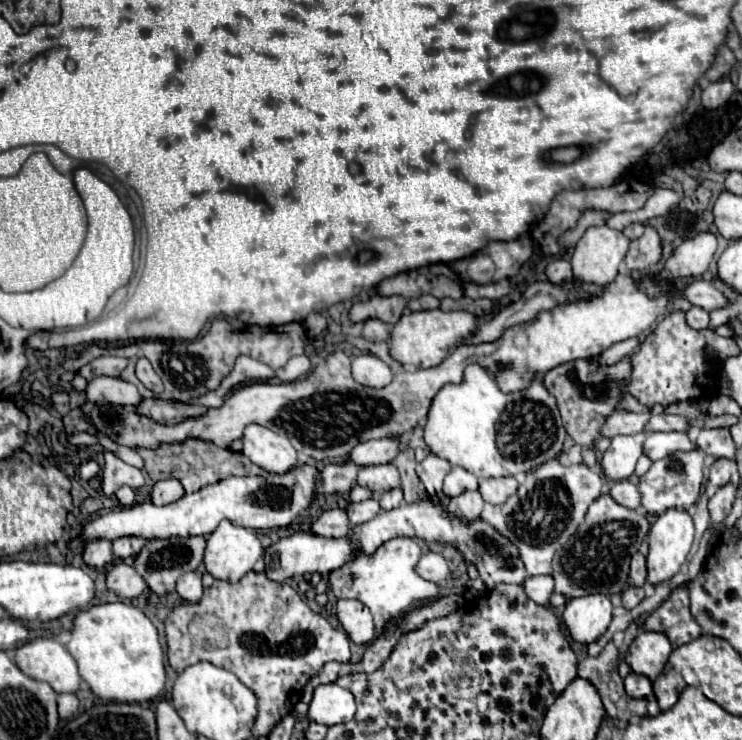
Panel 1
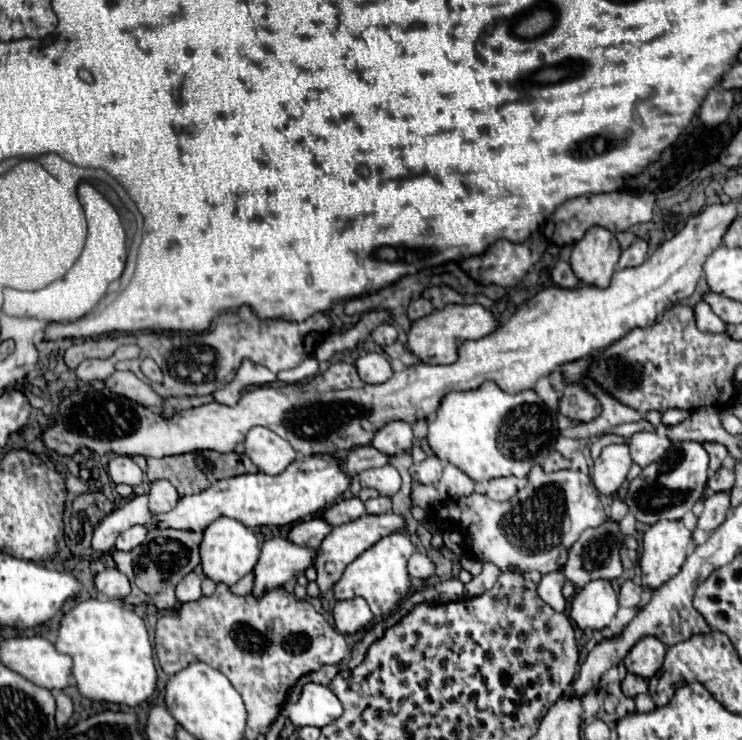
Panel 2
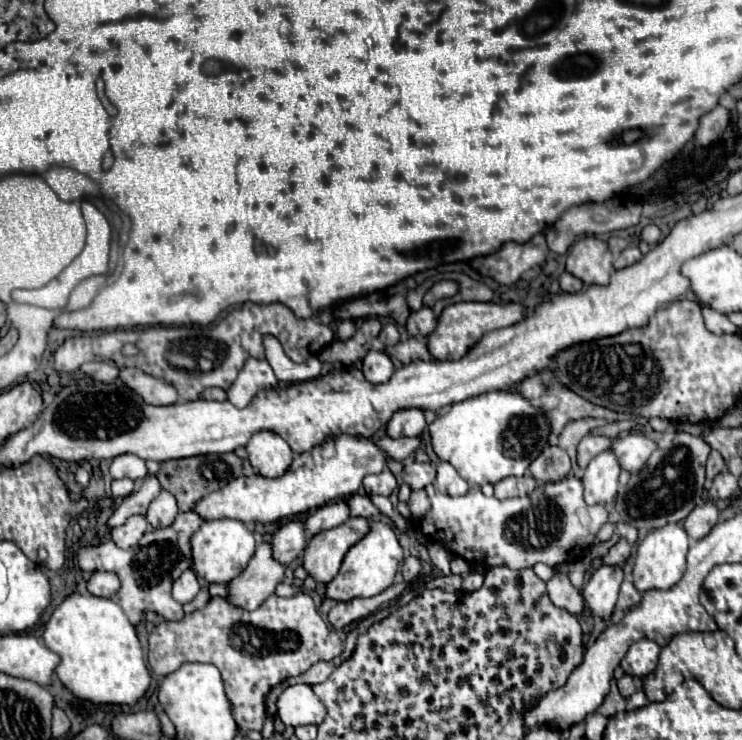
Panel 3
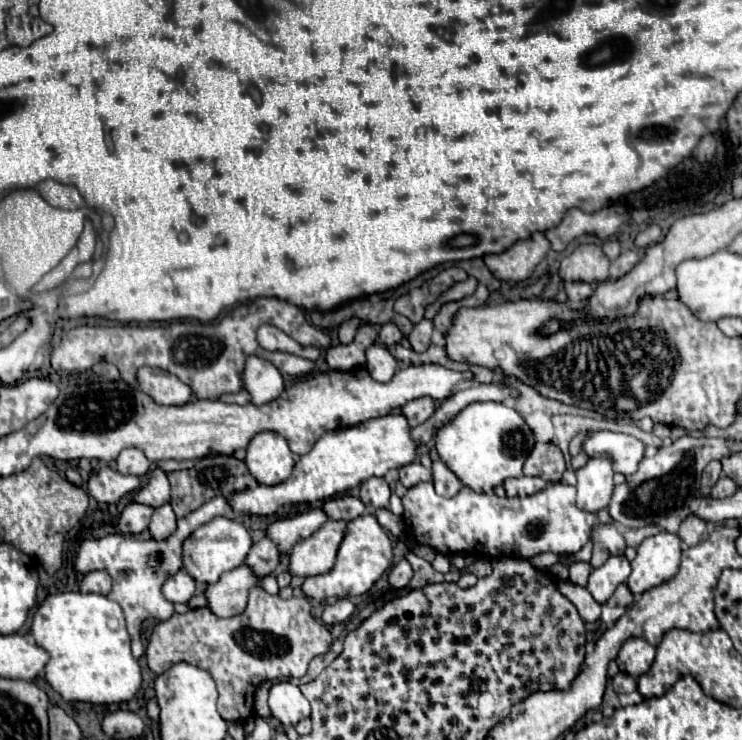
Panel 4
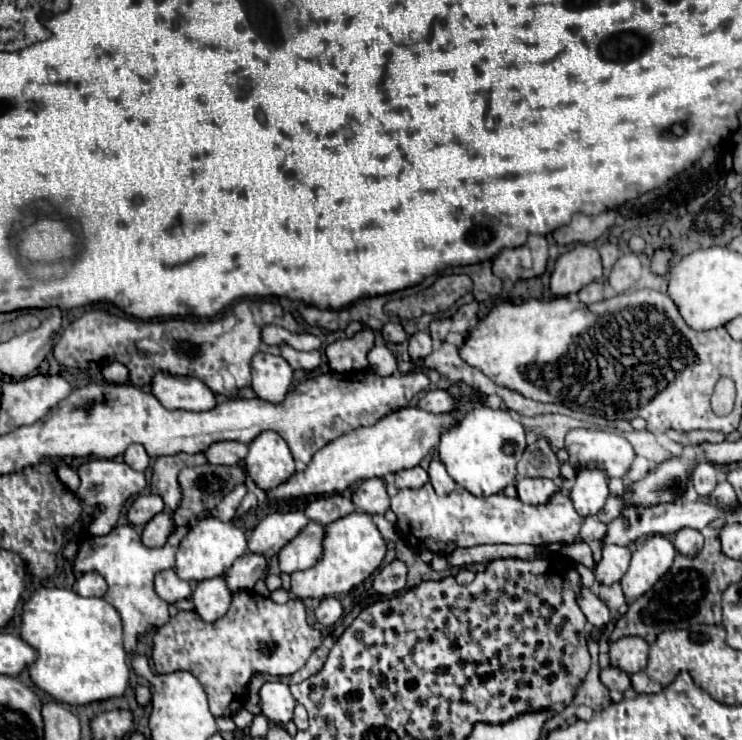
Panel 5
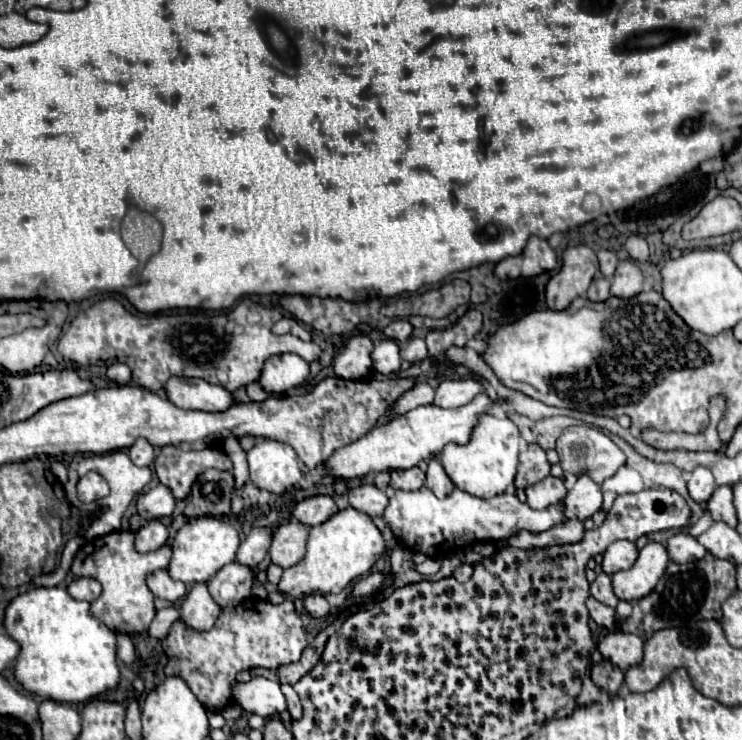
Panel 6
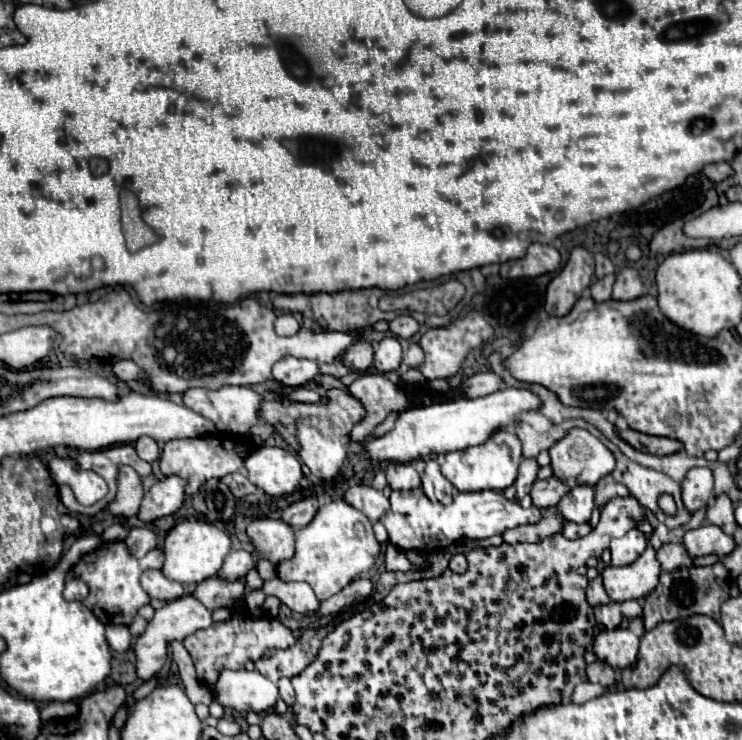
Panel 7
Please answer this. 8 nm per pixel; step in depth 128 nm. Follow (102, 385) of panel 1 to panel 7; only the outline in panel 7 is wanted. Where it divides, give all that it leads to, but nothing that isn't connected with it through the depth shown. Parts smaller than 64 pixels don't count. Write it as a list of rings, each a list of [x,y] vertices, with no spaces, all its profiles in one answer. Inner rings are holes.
[[[222,386],[218,390],[208,390],[208,388],[188,388],[182,394],[184,406],[204,414],[206,418],[210,418],[216,428],[224,434],[236,434],[236,436],[244,436],[244,432],[248,432],[248,428],[252,428],[258,422],[256,410],[262,402],[262,396],[256,394],[250,388],[240,388],[240,386]]]

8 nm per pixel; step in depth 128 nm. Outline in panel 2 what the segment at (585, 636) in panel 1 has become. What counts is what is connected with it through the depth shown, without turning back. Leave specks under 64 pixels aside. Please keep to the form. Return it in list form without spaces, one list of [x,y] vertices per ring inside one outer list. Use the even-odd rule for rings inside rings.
[[[594,580],[588,588],[574,594],[570,604],[570,618],[580,630],[602,630],[610,624],[618,610],[618,598],[612,584]]]

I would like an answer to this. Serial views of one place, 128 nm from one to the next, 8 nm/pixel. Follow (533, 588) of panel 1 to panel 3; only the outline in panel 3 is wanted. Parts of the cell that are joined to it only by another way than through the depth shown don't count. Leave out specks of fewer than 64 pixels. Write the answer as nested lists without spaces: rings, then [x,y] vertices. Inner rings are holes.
[[[556,572],[548,582],[546,582],[546,588],[548,588],[548,596],[550,600],[554,602],[554,606],[558,608],[564,608],[568,610],[570,614],[578,614],[584,610],[584,598],[580,594],[580,590],[576,590],[568,576],[562,574],[562,572]]]

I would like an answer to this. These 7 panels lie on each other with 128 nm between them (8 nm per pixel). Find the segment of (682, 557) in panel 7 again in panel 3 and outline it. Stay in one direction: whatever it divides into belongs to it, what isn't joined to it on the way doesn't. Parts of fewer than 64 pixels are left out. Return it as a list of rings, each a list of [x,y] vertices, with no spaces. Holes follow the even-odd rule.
[[[706,500],[702,506],[696,506],[686,518],[686,532],[692,540],[704,538],[720,520],[722,508],[714,500]]]

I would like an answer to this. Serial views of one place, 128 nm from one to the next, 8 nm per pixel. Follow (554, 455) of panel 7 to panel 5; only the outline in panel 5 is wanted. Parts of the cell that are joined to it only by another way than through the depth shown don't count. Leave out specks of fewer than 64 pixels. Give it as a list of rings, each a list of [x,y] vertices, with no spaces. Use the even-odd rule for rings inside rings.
[[[572,430],[566,436],[564,448],[574,468],[604,468],[610,478],[626,476],[636,458],[632,444],[608,430]]]

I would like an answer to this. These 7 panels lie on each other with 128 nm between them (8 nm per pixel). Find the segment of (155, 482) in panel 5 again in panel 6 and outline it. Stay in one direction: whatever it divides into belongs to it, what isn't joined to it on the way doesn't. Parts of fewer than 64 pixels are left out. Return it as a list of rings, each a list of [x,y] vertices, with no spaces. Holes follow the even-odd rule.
[[[164,446],[154,464],[156,464],[158,480],[172,490],[174,498],[180,498],[180,500],[184,500],[190,494],[190,488],[202,470],[232,468],[228,454],[218,448],[206,448],[200,452],[196,450],[184,452],[174,446]]]

